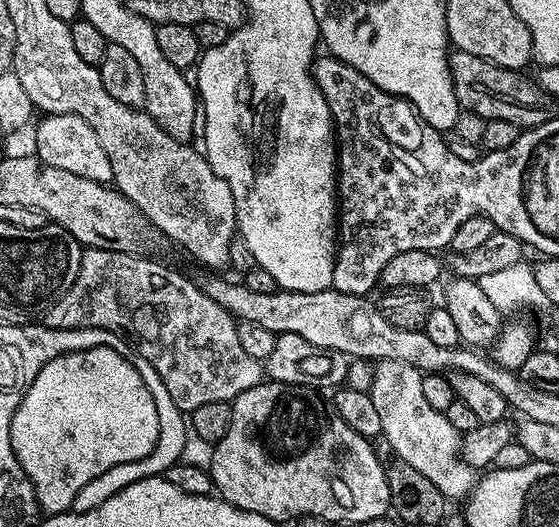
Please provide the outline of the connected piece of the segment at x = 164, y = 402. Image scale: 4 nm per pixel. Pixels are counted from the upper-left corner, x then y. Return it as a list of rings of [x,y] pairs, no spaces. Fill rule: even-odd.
[[[136,358],[134,364],[137,373],[141,373],[141,381],[145,381],[149,393],[153,393],[153,405],[157,405],[157,425],[159,426],[157,445],[153,449],[153,453],[149,453],[149,457],[141,457],[141,461],[136,463],[117,465],[113,469],[109,469],[109,473],[101,473],[101,477],[93,477],[93,481],[89,481],[89,485],[85,485],[85,489],[81,489],[81,493],[75,499],[74,510],[97,509],[97,505],[105,505],[105,501],[109,501],[109,497],[121,493],[121,489],[125,489],[142,479],[148,479],[154,475],[163,475],[172,465],[180,462],[183,458],[185,429],[189,425],[184,412],[180,411],[178,405],[173,401],[173,397],[169,397],[169,389],[165,389],[157,369],[153,369],[153,365],[149,365],[149,361]]]

